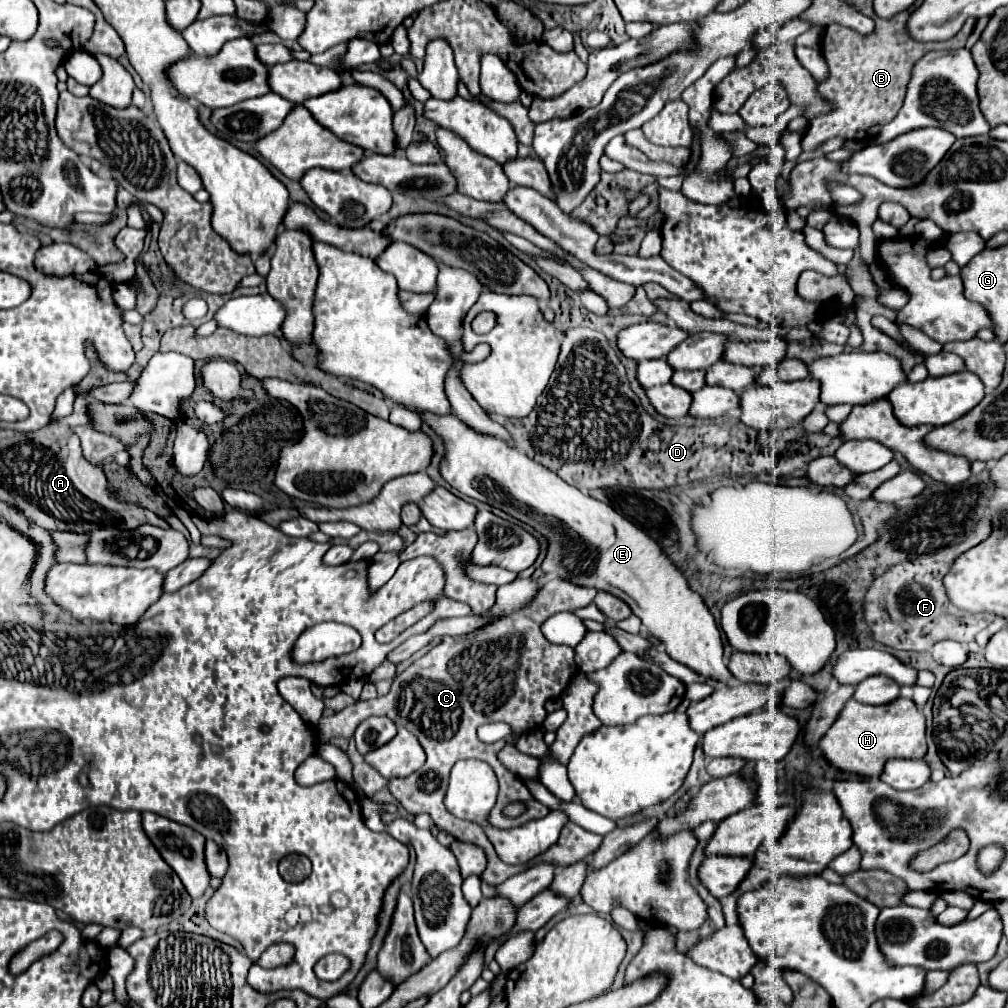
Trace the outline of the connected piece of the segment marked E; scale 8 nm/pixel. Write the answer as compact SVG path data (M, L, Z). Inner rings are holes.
M424 413L422 417L446 441L446 457L440 463L440 471L442 471L442 477L454 489L458 489L460 493L464 493L468 497L474 497L478 501L484 501L492 507L506 511L508 515L532 525L544 537L548 537L550 547L548 547L548 555L542 563L544 573L566 577L568 581L574 581L576 585L594 587L594 589L608 591L608 593L620 597L642 619L642 623L648 627L648 631L664 643L666 653L674 661L684 663L690 669L694 669L696 673L712 677L720 683L730 683L732 675L724 663L724 647L722 647L720 631L714 623L714 617L710 615L702 597L688 587L684 575L670 563L670 559L662 553L662 549L658 547L658 543L654 539L650 539L642 529L638 529L634 523L630 523L626 517L616 513L606 503L582 495L576 487L562 481L550 469L528 459L524 453L520 453L510 443L504 443L502 439L496 439L496 437L486 437L480 433L474 433L472 429L468 429L468 425L462 425L462 421L458 421L458 417L454 417L454 413L452 415Z

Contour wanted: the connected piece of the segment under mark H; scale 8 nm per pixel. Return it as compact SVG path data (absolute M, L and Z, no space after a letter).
M904 697L882 707L858 705L854 699L850 699L846 709L842 709L838 715L838 721L830 727L830 733L822 737L820 749L824 759L840 771L880 777L888 759L922 759L926 755L924 715L918 711L912 699Z

